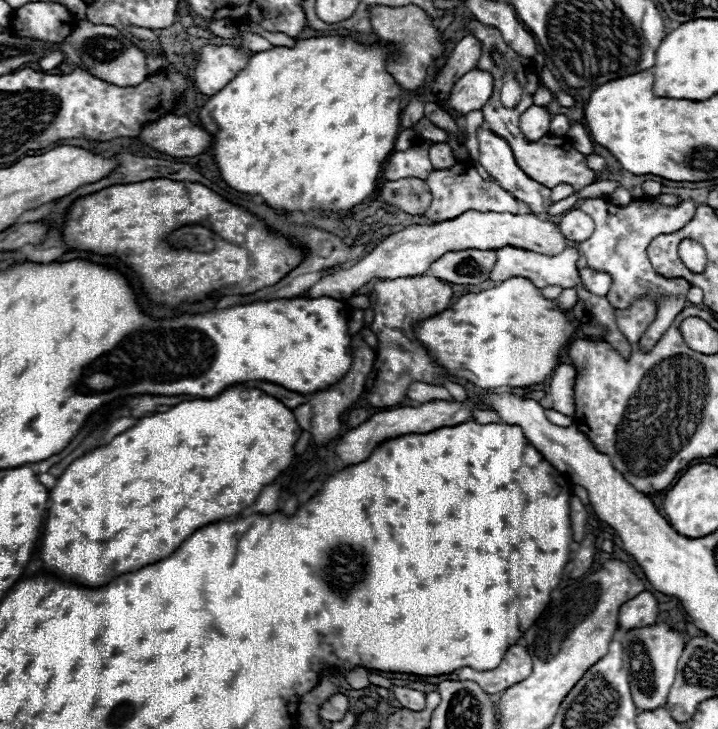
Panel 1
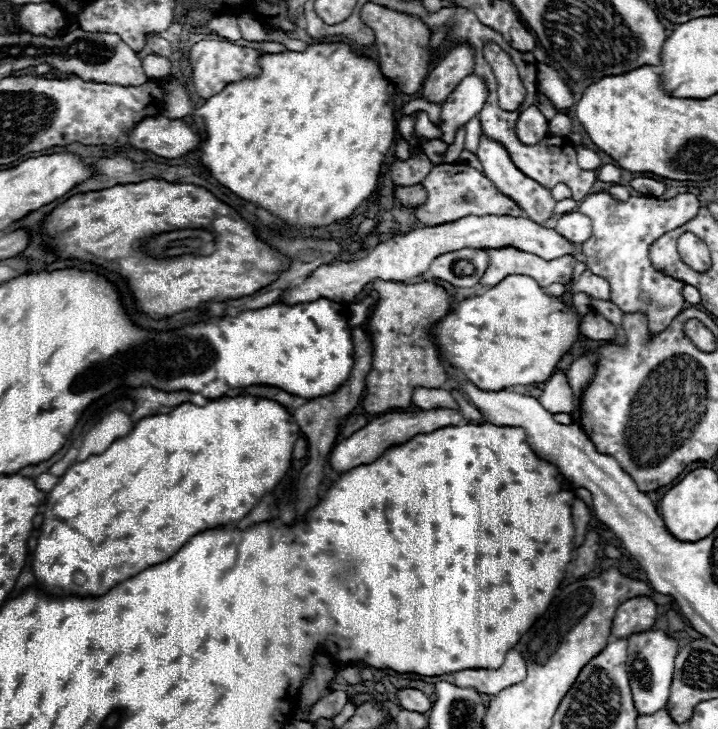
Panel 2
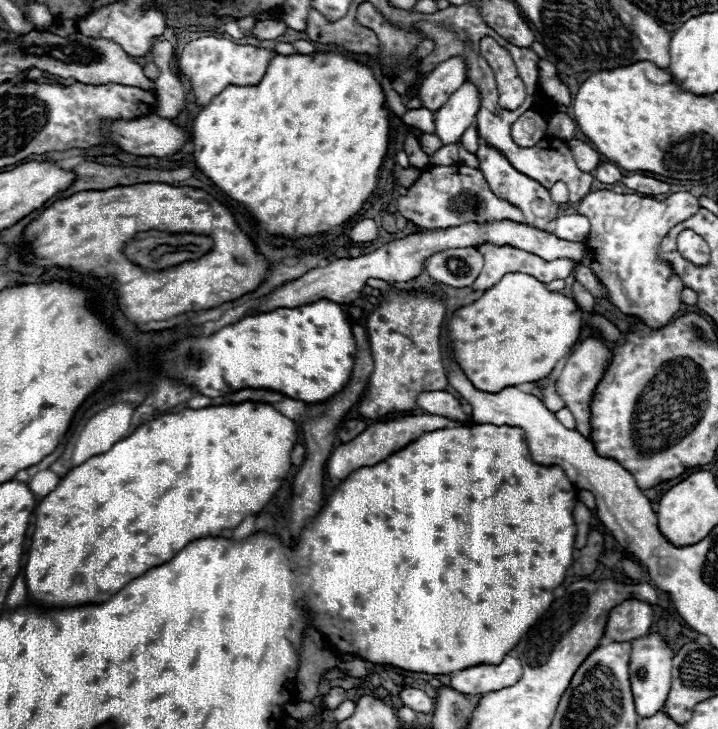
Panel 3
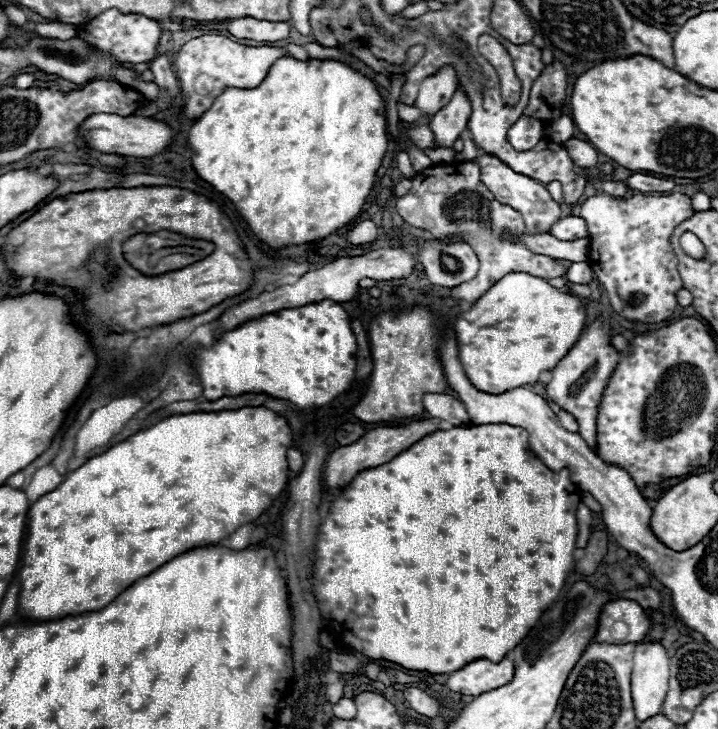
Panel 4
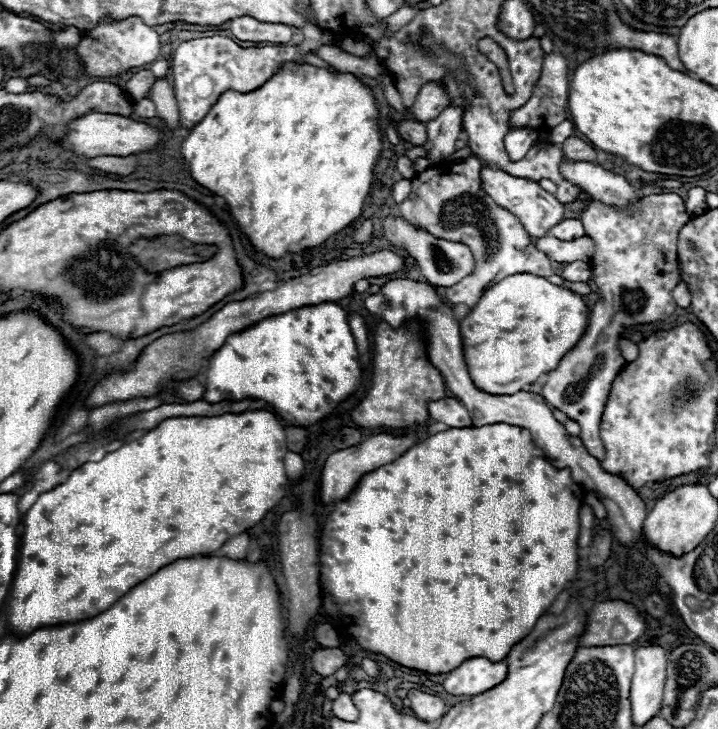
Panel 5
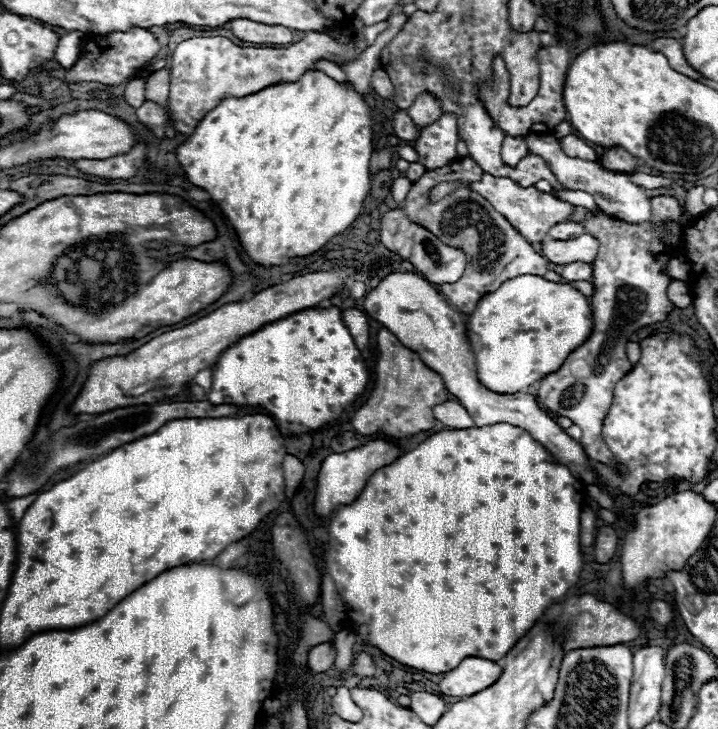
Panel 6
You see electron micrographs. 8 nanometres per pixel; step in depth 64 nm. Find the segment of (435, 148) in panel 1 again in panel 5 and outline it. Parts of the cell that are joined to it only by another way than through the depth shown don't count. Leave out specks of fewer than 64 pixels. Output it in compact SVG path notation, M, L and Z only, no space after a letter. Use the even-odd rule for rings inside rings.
M406 118L406 120L398 122L398 134L414 146L422 146L426 142L426 126L416 120Z

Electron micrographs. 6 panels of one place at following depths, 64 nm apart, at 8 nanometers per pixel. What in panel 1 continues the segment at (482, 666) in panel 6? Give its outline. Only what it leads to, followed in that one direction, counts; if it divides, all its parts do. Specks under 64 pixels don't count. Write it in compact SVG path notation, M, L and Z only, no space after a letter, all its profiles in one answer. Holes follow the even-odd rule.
M514 644L506 650L504 660L498 668L494 670L470 670L470 668L460 668L456 670L456 676L460 682L476 682L484 692L488 694L498 694L504 692L506 688L522 682L528 674L532 672L532 660L526 648Z

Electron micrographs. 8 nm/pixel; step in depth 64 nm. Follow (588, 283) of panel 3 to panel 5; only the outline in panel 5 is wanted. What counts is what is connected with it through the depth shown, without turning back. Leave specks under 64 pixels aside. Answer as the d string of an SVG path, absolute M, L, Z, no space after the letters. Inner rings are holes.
M572 262L562 270L562 278L568 282L588 282L592 278L592 268L586 262Z

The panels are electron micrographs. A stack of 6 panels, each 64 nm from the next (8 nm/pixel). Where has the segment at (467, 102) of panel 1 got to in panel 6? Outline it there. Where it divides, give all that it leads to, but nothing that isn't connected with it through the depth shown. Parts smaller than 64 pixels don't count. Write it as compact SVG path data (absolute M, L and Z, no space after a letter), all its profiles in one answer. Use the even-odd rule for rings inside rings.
M442 114L434 124L426 126L414 142L414 150L420 156L418 162L426 172L450 164L456 158L458 140L456 118L452 114Z

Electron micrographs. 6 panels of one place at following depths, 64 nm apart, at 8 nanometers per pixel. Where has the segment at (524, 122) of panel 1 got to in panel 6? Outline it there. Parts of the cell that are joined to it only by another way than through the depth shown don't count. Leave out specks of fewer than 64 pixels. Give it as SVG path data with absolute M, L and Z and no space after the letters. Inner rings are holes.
M506 136L502 142L502 162L516 166L526 156L526 142L520 136Z

